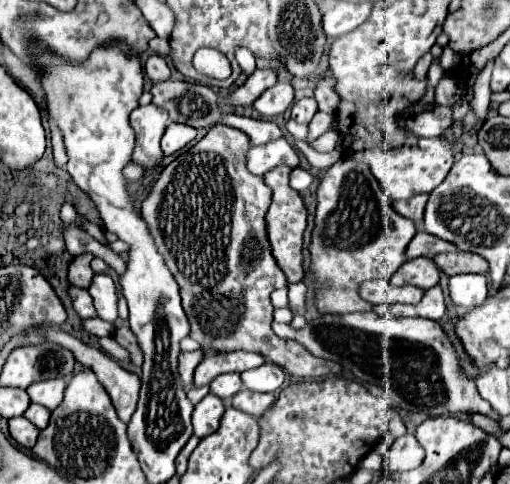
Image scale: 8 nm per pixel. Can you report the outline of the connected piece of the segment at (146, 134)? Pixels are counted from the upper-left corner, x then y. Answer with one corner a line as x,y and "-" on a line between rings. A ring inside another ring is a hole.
152,103
146,107
136,107
130,113
130,125
136,131
132,163
142,165
144,169
156,167
164,157
160,139
168,125
168,113
164,113
164,109
156,109

